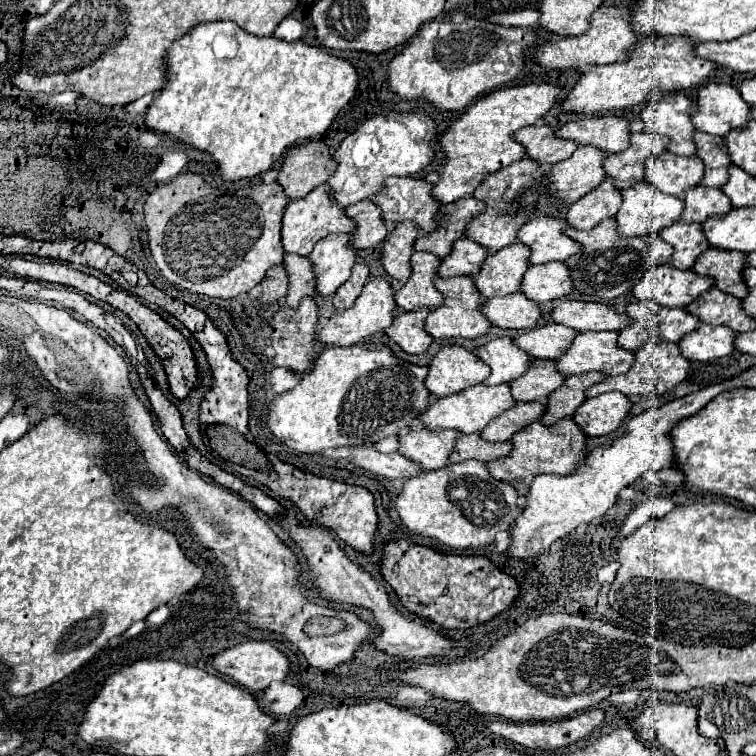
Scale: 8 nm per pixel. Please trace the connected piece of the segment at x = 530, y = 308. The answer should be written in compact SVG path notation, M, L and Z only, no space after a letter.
M520 291L504 297L486 299L480 311L488 317L492 325L502 329L530 329L540 319L538 305Z

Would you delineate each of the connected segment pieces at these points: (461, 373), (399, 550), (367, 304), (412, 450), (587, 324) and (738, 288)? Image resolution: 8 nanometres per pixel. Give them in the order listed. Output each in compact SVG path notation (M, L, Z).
M442 347L428 363L426 389L434 397L444 397L482 383L490 375L490 367L464 347Z
M406 539L388 541L384 545L384 553L380 559L380 573L386 579L386 583L396 591L398 599L410 613L430 619L444 629L468 629L478 623L484 623L484 621L492 619L494 615L506 611L518 595L518 583L512 577L508 577L506 573L502 573L500 569L496 569L490 563L490 559L486 559L482 555L478 555L478 557L474 557L474 555L444 555L430 547L416 545L414 541L406 541Z
M372 277L372 279L364 285L364 289L362 289L358 301L356 301L350 309L332 315L332 317L328 319L328 323L326 323L322 329L316 331L316 339L322 341L322 343L326 343L326 345L350 347L352 343L358 343L358 341L362 341L364 337L368 337L368 335L372 335L372 333L376 333L376 331L384 331L388 325L392 325L394 315L396 315L394 289L392 289L390 283L386 283L384 279Z
M452 429L408 431L398 437L396 451L402 457L410 457L410 461L420 465L424 471L434 471L448 465L448 455L452 453L458 435L460 433Z
M562 301L550 313L552 321L566 325L578 333L584 331L620 331L628 325L628 317L614 305L586 303L586 301Z
M708 249L692 267L694 273L706 275L714 279L714 287L722 293L734 295L738 299L744 299L748 295L748 287L742 279L742 267L746 263L744 253L736 251L724 251L724 249Z

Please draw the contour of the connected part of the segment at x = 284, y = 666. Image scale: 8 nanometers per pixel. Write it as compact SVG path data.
M248 641L214 655L212 667L218 669L222 675L228 675L236 685L256 693L256 691L264 691L272 681L284 681L290 669L290 661L284 653L280 653L268 641Z

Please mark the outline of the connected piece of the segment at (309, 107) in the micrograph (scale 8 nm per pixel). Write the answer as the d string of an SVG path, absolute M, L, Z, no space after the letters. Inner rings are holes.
M218 21L218 23L198 23L194 25L184 37L180 37L176 43L172 43L166 51L166 85L160 89L160 93L152 99L152 103L148 105L146 109L146 117L144 117L144 125L152 131L158 131L158 133L164 133L168 135L170 139L178 141L178 143L184 143L186 147L192 147L192 149L198 149L198 151L204 151L212 157L212 161L216 163L218 167L218 173L224 181L238 181L238 179L248 179L248 177L256 177L258 173L270 169L278 159L280 155L300 143L300 141L306 141L310 137L316 137L316 135L322 135L330 123L334 121L334 117L338 115L338 111L342 107L346 107L350 103L350 99L354 97L356 93L356 85L358 85L358 75L354 71L354 67L346 61L346 59L340 59L340 57L334 57L330 55L326 49L322 47L312 47L312 45L306 45L302 41L296 41L296 43L286 43L286 41L280 41L280 39L274 39L274 37L256 37L256 35L250 35L246 33L244 29L240 29L236 23L232 21Z

